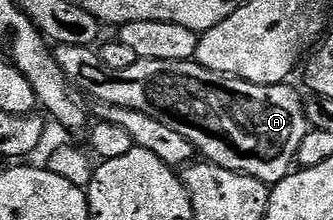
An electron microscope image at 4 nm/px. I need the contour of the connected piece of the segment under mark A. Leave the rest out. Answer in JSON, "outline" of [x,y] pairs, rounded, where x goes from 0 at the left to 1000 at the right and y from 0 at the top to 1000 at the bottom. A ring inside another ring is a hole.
{"outline":[[[174,209],[165,264],[198,364],[228,409],[234,395],[246,436],[270,432],[273,445],[294,450],[294,473],[321,486],[378,486],[417,514],[441,514],[441,532],[465,532],[465,550],[489,550],[489,568],[505,568],[526,586],[526,605],[562,623],[583,677],[616,700],[607,709],[625,736],[670,768],[751,795],[811,841],[850,823],[883,773],[901,659],[934,591],[916,545],[907,436],[892,436],[889,405],[856,377],[745,377],[727,359],[703,359],[694,341],[661,341],[634,314],[610,314],[586,277],[529,286],[417,268],[405,295],[393,295],[393,314],[348,323],[309,295],[300,245],[279,214]]]}

